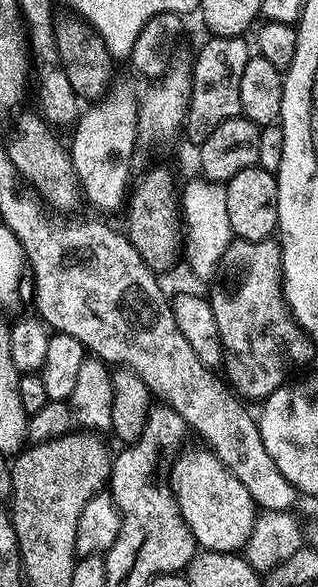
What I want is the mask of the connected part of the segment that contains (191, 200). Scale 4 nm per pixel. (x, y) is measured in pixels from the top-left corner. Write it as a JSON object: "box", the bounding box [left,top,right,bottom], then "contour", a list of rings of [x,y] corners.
{"box":[178,176,234,279],"contour":[[[196,176],[193,182],[186,183],[184,188],[182,186],[178,205],[182,211],[182,250],[186,258],[188,254],[188,266],[200,278],[215,279],[222,256],[234,240],[230,211],[226,208],[226,185]]]}

